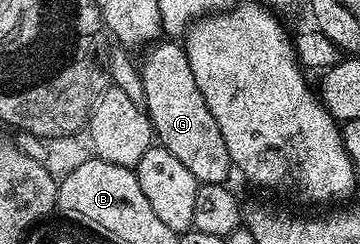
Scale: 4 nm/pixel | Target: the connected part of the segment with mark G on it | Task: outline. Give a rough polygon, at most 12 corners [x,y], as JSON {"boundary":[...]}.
{"boundary":[[185,47],[140,64],[157,143],[199,184],[226,184],[228,142]]}

